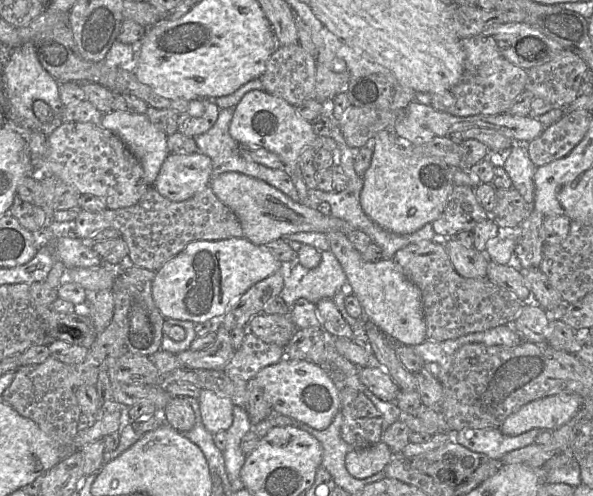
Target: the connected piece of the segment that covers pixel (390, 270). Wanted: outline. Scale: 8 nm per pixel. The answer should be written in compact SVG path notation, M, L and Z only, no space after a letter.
M332 231L326 235L330 251L345 272L350 294L360 301L366 320L373 322L385 335L401 344L415 346L423 343L427 337L420 289L402 273L392 259L367 262L354 248L348 234Z

